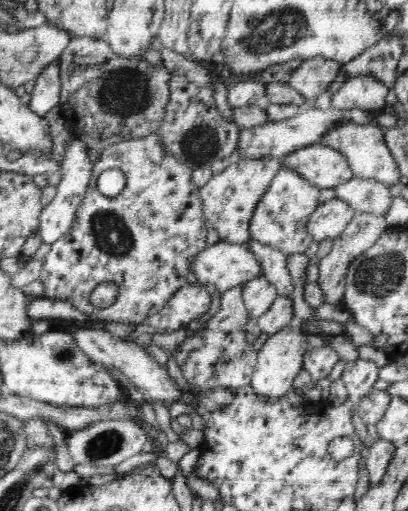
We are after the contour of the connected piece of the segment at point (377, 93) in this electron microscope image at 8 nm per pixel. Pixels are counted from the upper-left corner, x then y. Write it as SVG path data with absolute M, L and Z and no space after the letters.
M360 75L346 79L332 96L331 107L344 112L351 109L362 109L369 113L381 112L385 107L389 88L374 76Z

